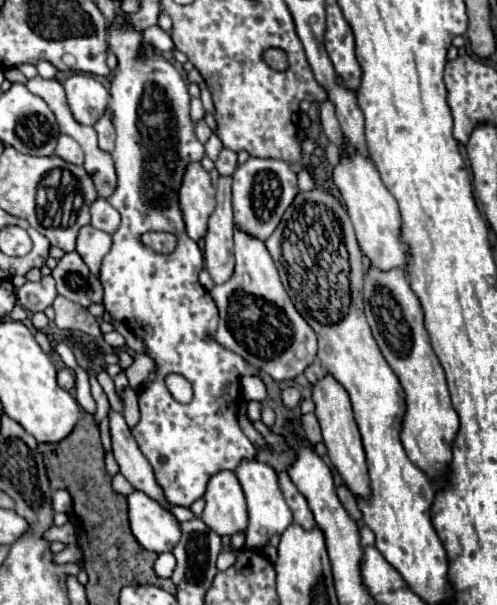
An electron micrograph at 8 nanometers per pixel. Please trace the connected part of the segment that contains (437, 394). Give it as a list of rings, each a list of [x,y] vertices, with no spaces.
[[[369,266],[365,270],[363,302],[373,338],[405,390],[407,410],[401,420],[403,448],[411,462],[425,470],[435,486],[441,486],[447,464],[451,462],[451,442],[459,430],[459,418],[449,402],[449,390],[445,386],[445,372],[441,370],[441,362],[437,362],[437,356],[429,346],[421,304],[417,302],[417,296],[413,294],[401,268],[385,272],[377,266]]]

